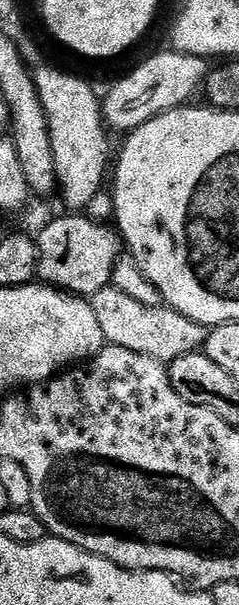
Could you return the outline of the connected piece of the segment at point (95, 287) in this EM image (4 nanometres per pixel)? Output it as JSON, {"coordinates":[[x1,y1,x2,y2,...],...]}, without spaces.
{"coordinates":[[67,214,51,220,37,235,39,245,39,271,38,279,42,283,69,292,73,296,90,298,105,290,114,280,115,267,119,264,119,255,124,255,125,244,114,227,106,228,95,220,90,220,87,214]]}

